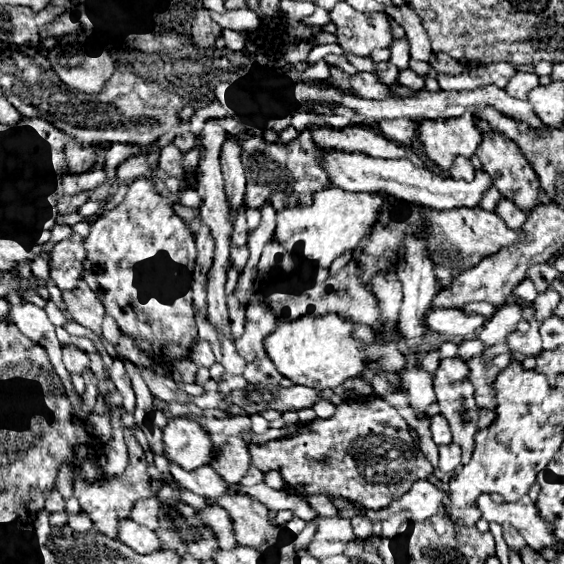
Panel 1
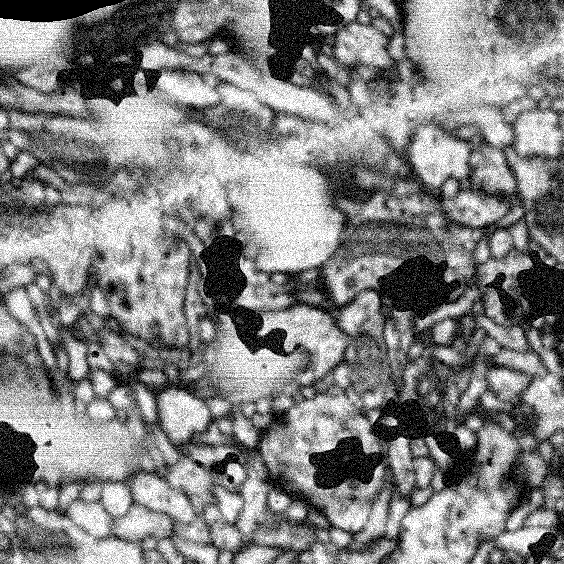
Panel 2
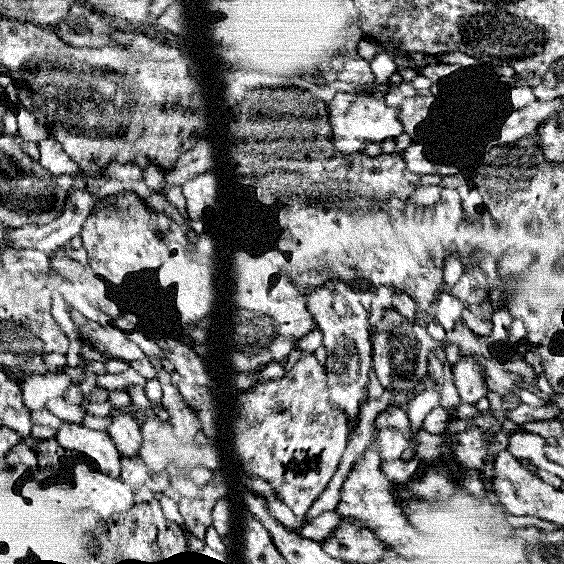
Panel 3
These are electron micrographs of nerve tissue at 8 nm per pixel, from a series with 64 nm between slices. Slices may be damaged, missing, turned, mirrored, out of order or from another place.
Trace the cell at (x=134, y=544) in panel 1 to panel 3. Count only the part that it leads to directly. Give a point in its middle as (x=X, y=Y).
(x=101, y=448)

